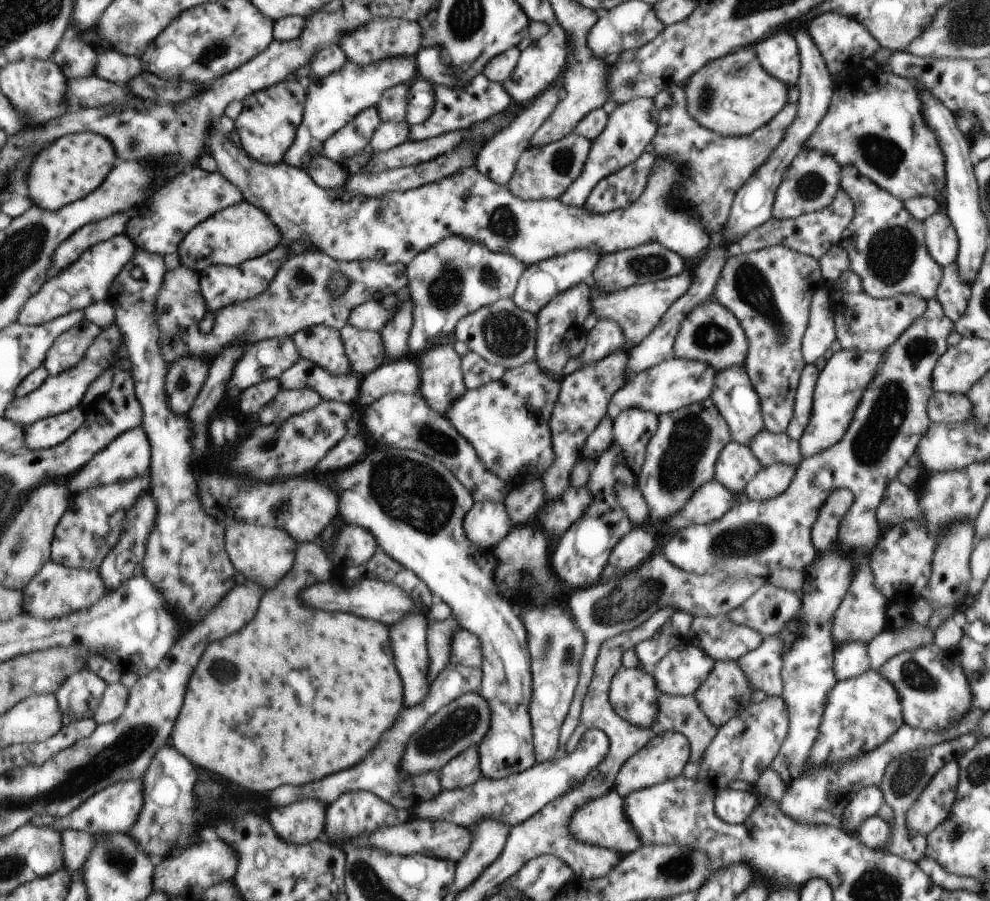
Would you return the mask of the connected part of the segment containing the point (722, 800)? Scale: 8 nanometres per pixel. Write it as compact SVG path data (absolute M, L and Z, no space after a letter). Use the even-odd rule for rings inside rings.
M725 789L716 792L716 812L722 820L729 824L746 823L752 816L758 798L750 792Z

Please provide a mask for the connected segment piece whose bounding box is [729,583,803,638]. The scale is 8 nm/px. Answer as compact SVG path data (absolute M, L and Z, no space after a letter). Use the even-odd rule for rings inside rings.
M765 583L753 596L732 610L729 618L769 638L794 621L802 606L801 593Z

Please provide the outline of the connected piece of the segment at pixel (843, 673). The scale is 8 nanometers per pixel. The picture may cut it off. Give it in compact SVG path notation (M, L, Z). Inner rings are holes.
M865 641L838 644L836 651L837 681L850 679L869 670L869 646Z

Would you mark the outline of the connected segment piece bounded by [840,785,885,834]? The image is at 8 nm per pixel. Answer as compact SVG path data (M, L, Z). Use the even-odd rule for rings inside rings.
M871 785L861 789L846 806L842 816L843 826L840 829L856 834L856 830L868 818L877 815L884 803L883 793L878 786Z

